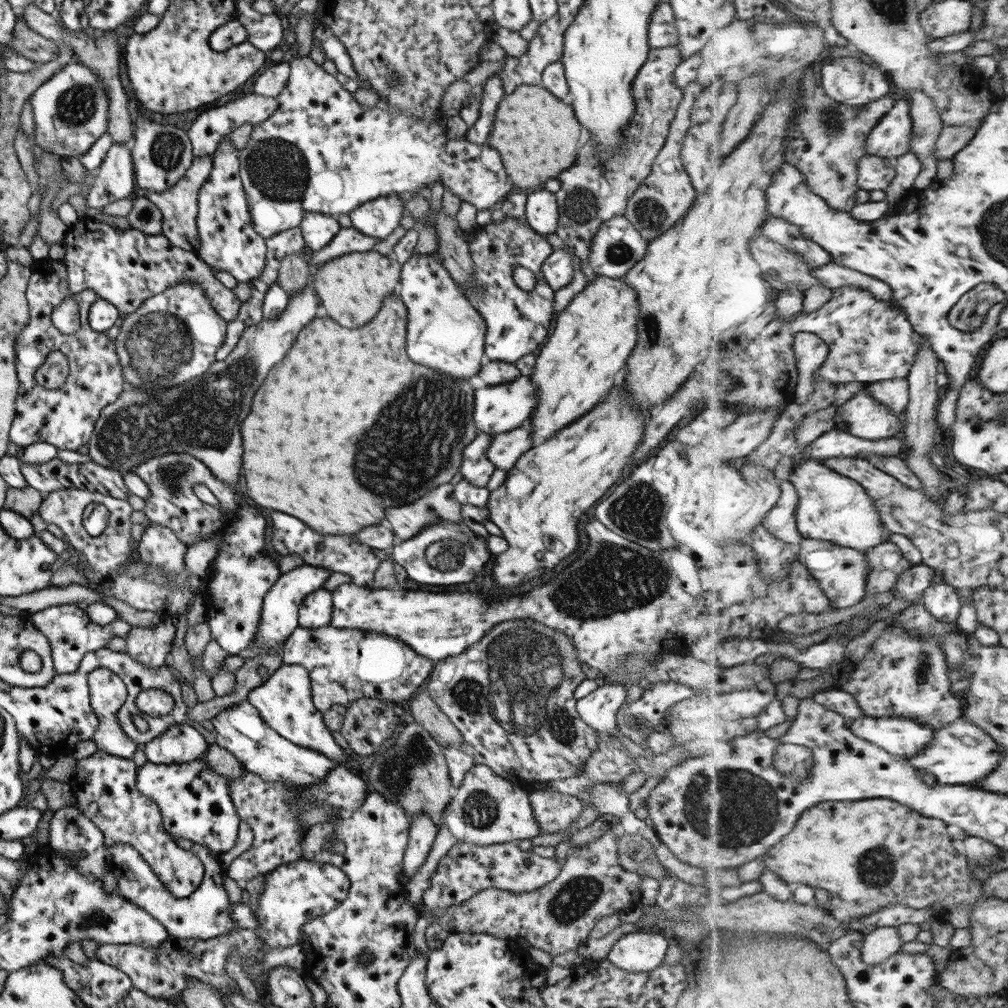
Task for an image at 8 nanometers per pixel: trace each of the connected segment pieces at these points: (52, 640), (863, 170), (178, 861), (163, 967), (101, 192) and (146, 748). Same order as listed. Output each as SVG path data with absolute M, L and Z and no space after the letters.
M61 603L53 605L30 615L33 626L49 641L49 651L51 651L51 660L56 675L71 674L76 670L81 658L85 652L93 652L99 648L105 648L109 638L127 638L127 632L131 626L119 618L113 620L111 624L99 625L93 624L87 613L77 607L77 603Z
M865 155L859 159L859 186L863 190L885 190L895 178L895 163L881 156Z
M96 751L88 758L77 760L75 768L75 775L70 781L71 793L81 814L102 832L102 848L105 852L105 858L109 858L112 847L116 845L129 846L141 856L142 860L149 864L151 871L159 877L159 882L163 883L175 897L186 897L192 893L201 882L204 868L190 851L177 847L172 836L163 829L157 805L136 790L135 776L138 768L133 764L133 761Z
M238 928L227 935L205 940L179 939L168 934L165 941L159 943L157 947L141 947L141 945L135 944L98 945L95 951L95 959L125 973L133 988L151 998L179 1000L176 995L180 990L186 988L187 977L189 979L195 977L195 979L203 981L204 984L215 988L220 993L223 1005L226 1005L231 1004L226 997L228 990L234 988L240 994L238 987L234 984L235 982L223 970L225 959L229 955L231 947L235 947L239 951L239 957L241 957L241 960L238 961L239 973L245 974L249 978L249 974L245 972L245 963L247 963L251 949L259 949L259 941L261 940L257 938L257 934L253 930Z
M113 143L107 149L107 154L103 157L103 162L95 169L96 175L93 178L93 182L91 182L91 187L87 188L85 206L100 209L109 202L129 197L132 193L136 192L131 153L129 150L129 144L125 143Z
M181 723L171 726L140 748L144 751L147 761L170 765L201 759L208 746L199 731L187 723Z

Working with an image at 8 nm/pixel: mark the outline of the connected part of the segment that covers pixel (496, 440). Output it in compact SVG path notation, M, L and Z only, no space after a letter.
M523 422L521 426L501 434L491 436L491 441L485 449L485 458L495 466L497 470L509 470L517 457L534 446L531 438L531 424Z

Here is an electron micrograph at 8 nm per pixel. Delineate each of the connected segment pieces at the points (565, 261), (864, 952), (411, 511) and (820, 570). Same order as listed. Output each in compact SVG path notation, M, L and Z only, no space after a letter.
M564 248L552 250L540 267L540 276L554 292L571 281L573 272L572 257Z
M884 926L876 928L873 932L865 935L863 947L861 947L861 958L869 966L881 964L887 958L891 958L893 954L897 954L902 943L899 927Z
M449 482L429 490L423 498L401 508L389 508L385 512L386 524L397 541L402 541L418 533L425 526L431 526L439 520L459 522L460 508L453 496L453 485Z
M805 538L797 546L798 560L801 560L820 581L824 594L832 601L833 609L849 608L859 604L867 595L867 579L869 579L869 560L860 550L839 546L827 540Z

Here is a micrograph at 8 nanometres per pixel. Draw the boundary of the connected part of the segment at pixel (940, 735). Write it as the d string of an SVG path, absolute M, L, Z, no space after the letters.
M964 716L953 725L934 732L933 741L918 756L907 759L909 764L917 770L933 775L936 785L971 785L977 780L988 776L999 767L1002 760L1002 751L981 728L964 720Z

